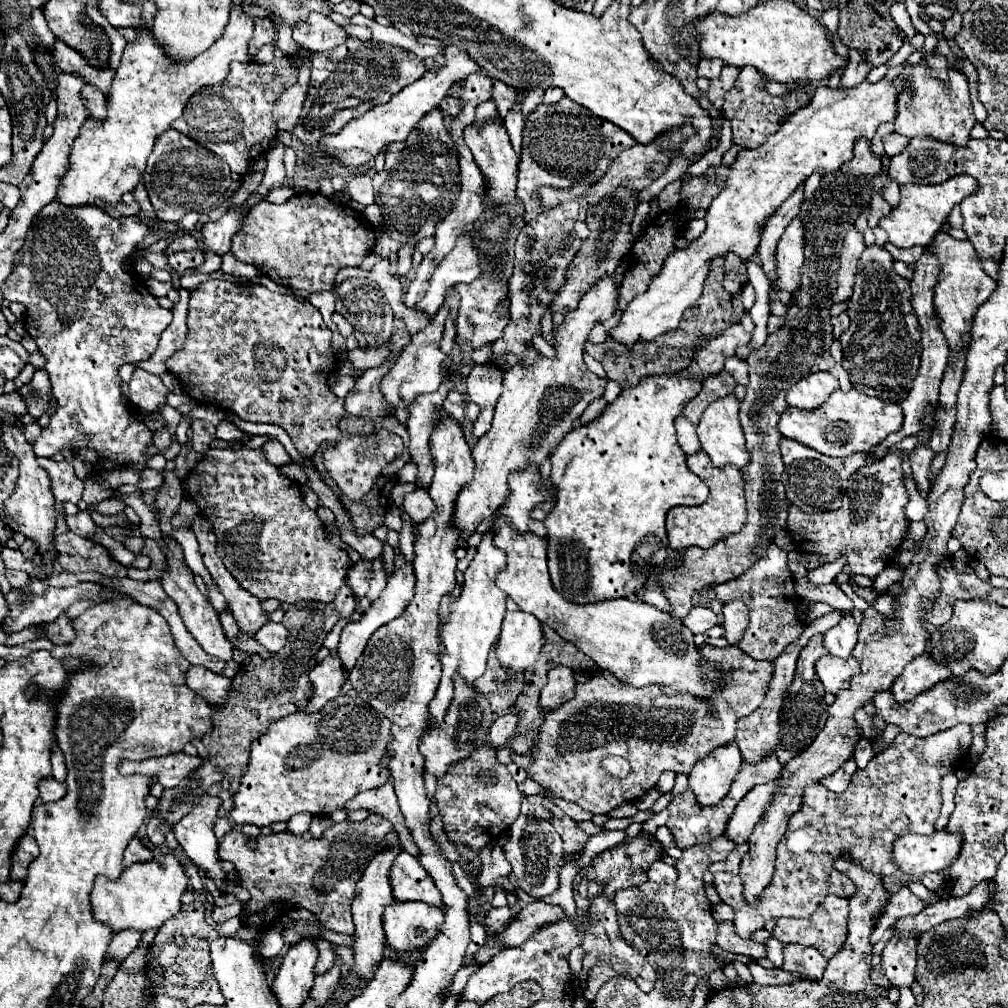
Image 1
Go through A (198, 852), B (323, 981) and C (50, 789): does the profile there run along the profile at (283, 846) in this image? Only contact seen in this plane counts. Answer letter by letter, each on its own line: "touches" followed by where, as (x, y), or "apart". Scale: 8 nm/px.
A: touches (217, 852)
B: apart
C: apart

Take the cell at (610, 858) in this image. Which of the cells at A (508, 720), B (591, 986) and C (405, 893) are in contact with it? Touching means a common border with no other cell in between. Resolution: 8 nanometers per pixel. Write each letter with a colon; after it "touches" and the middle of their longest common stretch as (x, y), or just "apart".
A: apart
B: touches (606, 895)
C: apart

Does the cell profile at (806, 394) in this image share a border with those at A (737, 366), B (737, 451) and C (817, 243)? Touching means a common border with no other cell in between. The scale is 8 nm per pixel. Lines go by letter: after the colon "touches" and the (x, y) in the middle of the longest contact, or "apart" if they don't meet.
A: apart
B: apart
C: touches (798, 382)

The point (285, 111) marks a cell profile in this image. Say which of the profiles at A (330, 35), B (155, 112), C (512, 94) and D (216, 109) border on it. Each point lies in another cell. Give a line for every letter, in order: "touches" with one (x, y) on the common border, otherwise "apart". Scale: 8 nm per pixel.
A: touches (305, 49)
B: apart
C: apart
D: touches (278, 99)

